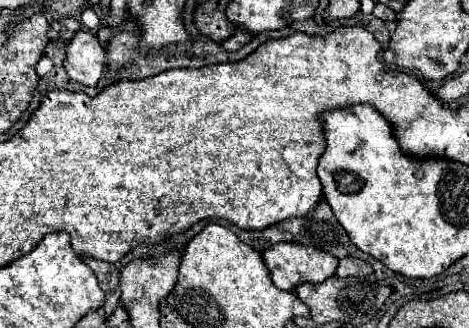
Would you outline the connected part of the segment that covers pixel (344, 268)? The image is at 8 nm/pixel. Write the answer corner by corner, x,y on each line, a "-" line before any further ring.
340,258
338,266
336,266
336,276
346,278
346,276
370,276
372,274
372,266
360,258

